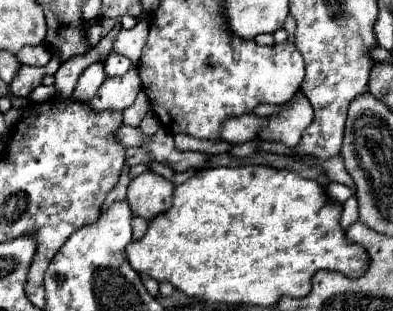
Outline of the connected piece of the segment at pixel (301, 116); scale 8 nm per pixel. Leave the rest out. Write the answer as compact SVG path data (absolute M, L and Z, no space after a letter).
M298 92L290 108L282 108L278 114L272 116L270 124L260 130L260 136L268 142L282 142L290 148L298 146L302 134L312 124L314 112L308 98Z

